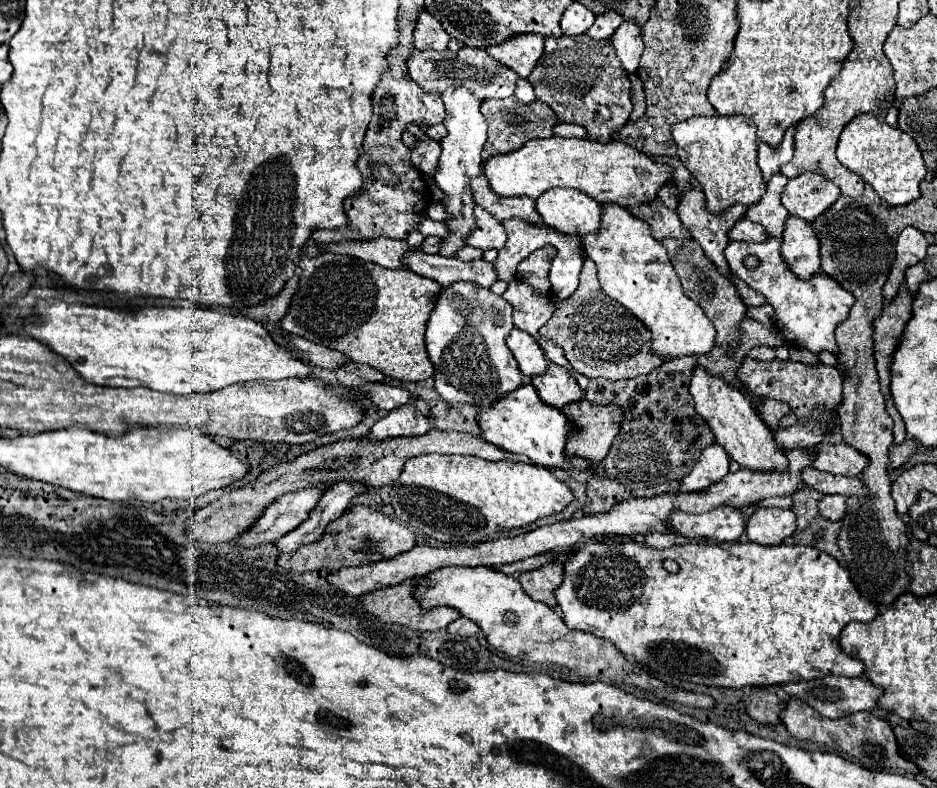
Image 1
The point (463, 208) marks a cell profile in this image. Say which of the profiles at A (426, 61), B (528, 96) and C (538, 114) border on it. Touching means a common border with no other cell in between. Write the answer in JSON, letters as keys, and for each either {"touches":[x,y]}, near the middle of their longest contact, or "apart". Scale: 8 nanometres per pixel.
{"A":{"touches":[464,87]},"B":"apart","C":{"touches":[487,130]}}

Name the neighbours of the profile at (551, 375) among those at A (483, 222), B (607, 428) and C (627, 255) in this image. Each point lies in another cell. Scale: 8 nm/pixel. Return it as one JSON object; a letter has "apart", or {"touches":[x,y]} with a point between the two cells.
{"A":"apart","B":{"touches":[573,401]},"C":"apart"}

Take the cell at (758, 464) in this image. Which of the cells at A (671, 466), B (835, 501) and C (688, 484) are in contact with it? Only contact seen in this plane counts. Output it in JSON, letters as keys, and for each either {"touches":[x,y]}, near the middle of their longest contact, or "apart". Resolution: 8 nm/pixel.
{"A":{"touches":[694,406]},"B":"apart","C":{"touches":[724,449]}}

